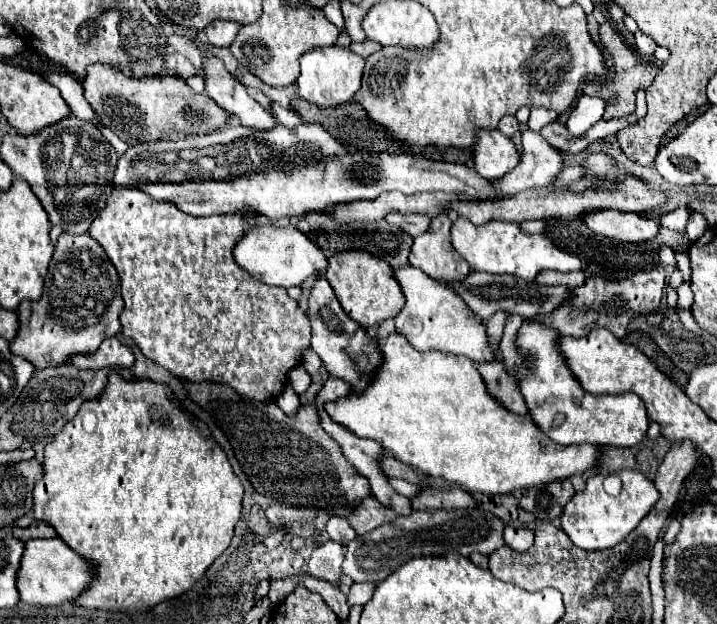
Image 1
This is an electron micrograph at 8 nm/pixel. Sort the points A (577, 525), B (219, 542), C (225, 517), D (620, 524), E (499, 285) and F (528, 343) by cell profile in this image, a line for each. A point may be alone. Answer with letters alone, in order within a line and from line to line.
A D
B C
E
F

